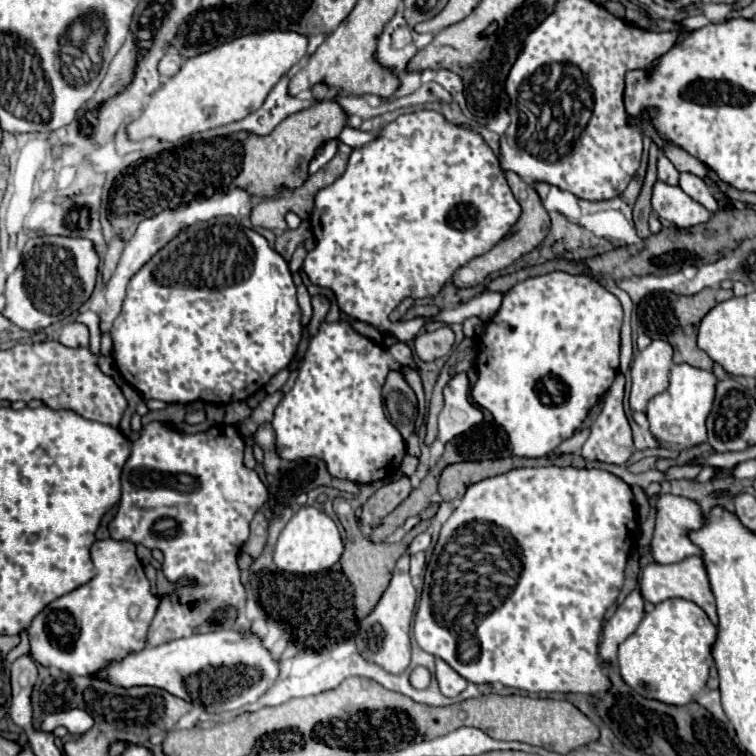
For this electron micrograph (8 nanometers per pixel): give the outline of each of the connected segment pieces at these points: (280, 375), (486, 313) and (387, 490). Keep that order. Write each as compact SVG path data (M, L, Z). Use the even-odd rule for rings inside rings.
M286 367L285 369L278 372L265 386L266 393L274 393L282 388L282 386L287 381L289 375L290 375L290 369L289 367Z
M484 291L482 295L454 307L454 309L442 309L434 319L442 321L442 323L464 323L470 317L488 321L488 317L492 317L492 313L496 313L496 309L500 307L500 301L502 301L500 293Z
M402 477L398 481L392 481L384 487L380 487L364 505L362 505L362 513L360 513L360 523L362 525L374 525L378 523L382 517L386 517L392 509L396 509L396 505L400 505L408 493L412 491L410 479Z

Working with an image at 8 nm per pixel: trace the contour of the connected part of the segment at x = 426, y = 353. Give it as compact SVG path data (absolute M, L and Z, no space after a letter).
M442 325L440 329L436 331L426 331L426 333L420 333L416 339L414 339L414 349L416 349L416 355L422 359L422 361L434 361L438 357L444 357L450 353L454 345L454 333L448 325Z

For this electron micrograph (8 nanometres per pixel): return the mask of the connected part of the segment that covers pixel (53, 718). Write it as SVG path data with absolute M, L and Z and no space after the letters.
M72 709L72 711L62 711L62 713L48 715L42 721L42 725L38 727L38 731L52 733L57 727L64 726L71 734L84 735L92 725L94 725L94 721L86 711Z

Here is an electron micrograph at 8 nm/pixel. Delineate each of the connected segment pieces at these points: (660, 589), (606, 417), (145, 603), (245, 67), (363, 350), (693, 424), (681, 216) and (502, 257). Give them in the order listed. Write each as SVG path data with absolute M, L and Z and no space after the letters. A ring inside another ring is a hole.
M698 555L686 557L684 561L670 563L670 565L650 563L650 565L642 571L642 579L640 579L640 593L642 593L642 599L644 599L644 601L648 601L648 603L660 603L660 601L674 599L674 597L694 601L696 605L700 605L700 607L706 611L706 615L710 617L710 621L712 621L712 623L718 623L718 619L716 619L714 595L712 595L712 591L710 591L710 583L708 583L708 577L706 577L704 563L702 563L702 559L700 559Z
M618 375L604 397L604 407L590 429L590 437L586 439L586 443L582 447L582 457L586 461L604 461L604 463L612 463L612 465L624 465L628 461L628 457L632 455L632 449L634 449L632 431L630 431L630 423L622 409L622 399L624 399L624 375Z
M102 539L94 541L90 555L94 567L100 571L88 583L48 603L28 627L30 657L44 667L56 667L74 675L92 675L108 663L122 661L144 649L148 643L146 633L160 601L150 591L142 563L136 557L136 545L132 541ZM134 607L138 615L130 615Z
M252 33L186 59L180 71L152 93L142 115L126 127L128 139L140 141L154 137L182 146L188 143L182 137L194 133L200 133L202 140L226 134L232 121L244 119L264 103L280 77L306 55L306 45L308 39L298 33Z
M346 319L322 323L308 345L292 391L282 397L274 411L272 427L278 455L286 461L318 457L328 465L332 477L354 483L372 483L396 473L406 445L384 415L382 385L390 371L404 367L418 371L406 343L378 345L360 335Z
M688 363L674 365L670 371L670 385L664 393L650 399L646 415L650 421L650 431L656 439L666 443L676 443L680 447L692 447L706 441L706 417L714 401L716 377L712 371L696 369Z
M664 181L654 183L652 209L660 219L666 219L678 227L692 227L708 221L710 217L710 213L678 185L668 185Z
M504 171L504 177L506 177L506 181L508 181L508 185L510 185L510 189L512 189L512 193L514 193L514 197L516 197L516 201L518 201L520 207L522 207L520 219L518 219L518 221L514 223L514 227L510 229L510 237L500 239L488 253L484 253L484 255L480 255L480 257L472 259L470 263L466 263L464 267L460 267L460 269L452 275L452 283L454 283L456 287L474 287L474 285L482 283L490 273L500 271L500 269L512 265L520 255L524 255L524 253L528 253L530 249L534 249L536 245L540 245L540 241L546 237L546 233L548 233L548 229L550 229L548 213L546 213L546 209L542 207L542 201L540 201L540 197L538 197L538 193L532 189L532 185L526 183L526 181L522 181L522 179L520 179L516 173L512 173L512 171Z

